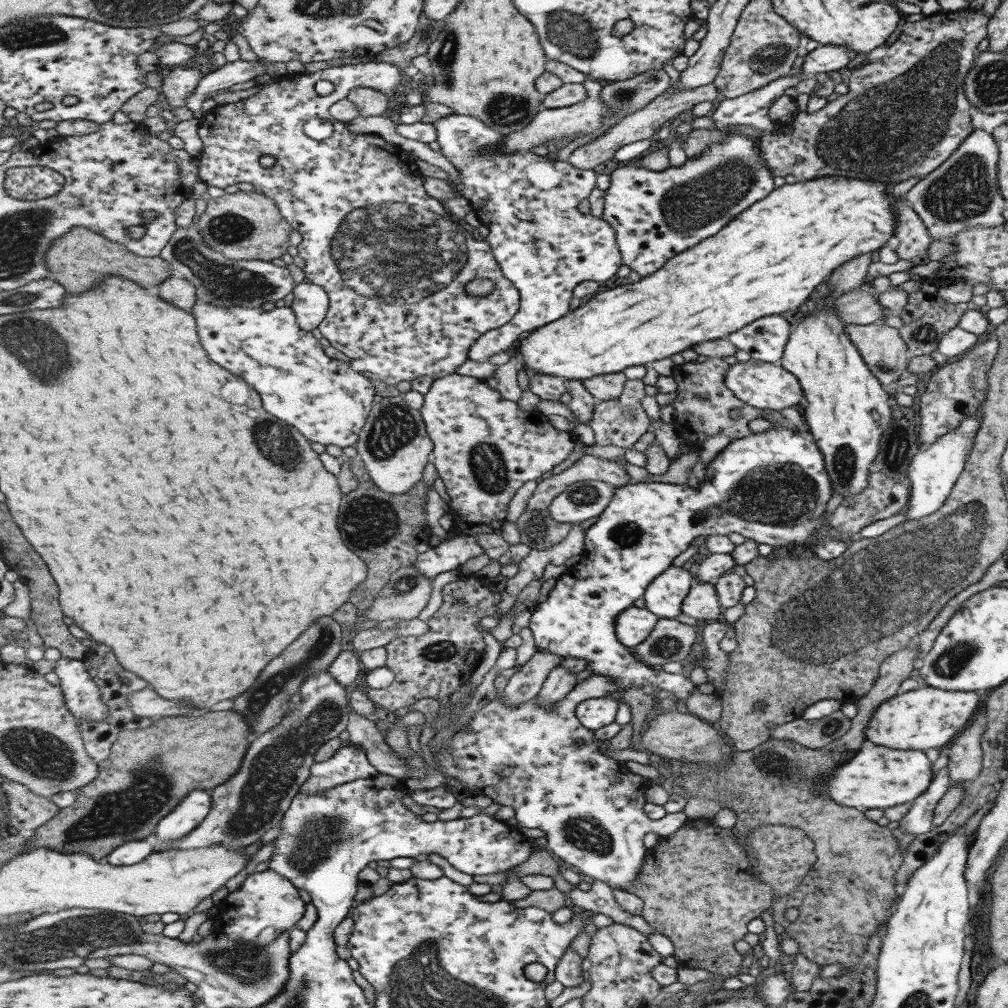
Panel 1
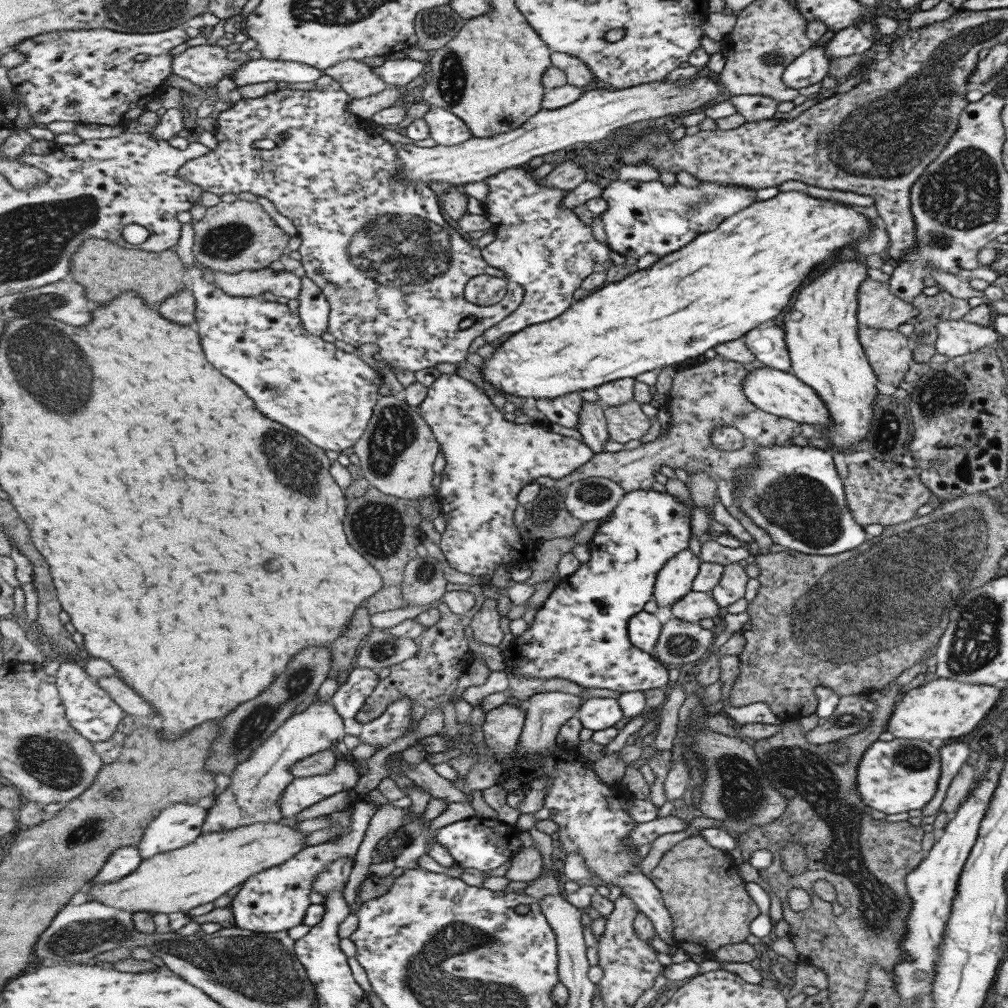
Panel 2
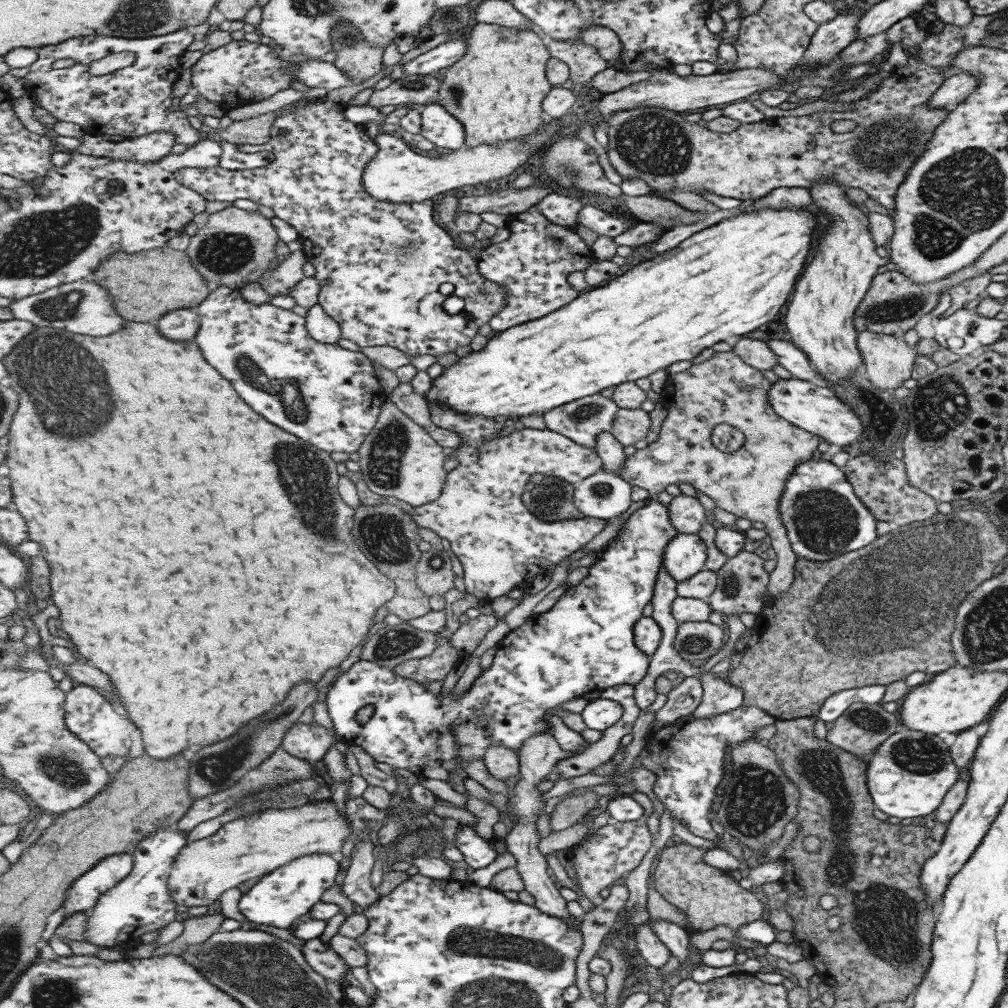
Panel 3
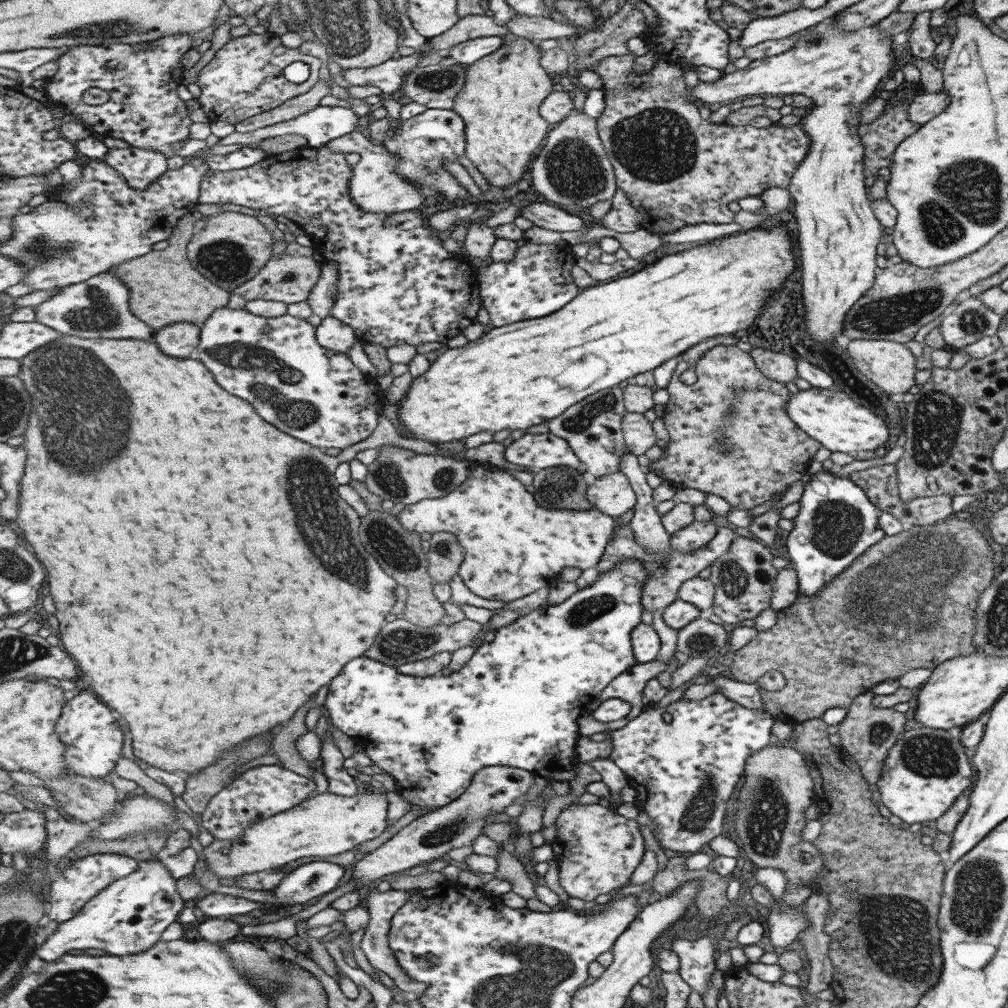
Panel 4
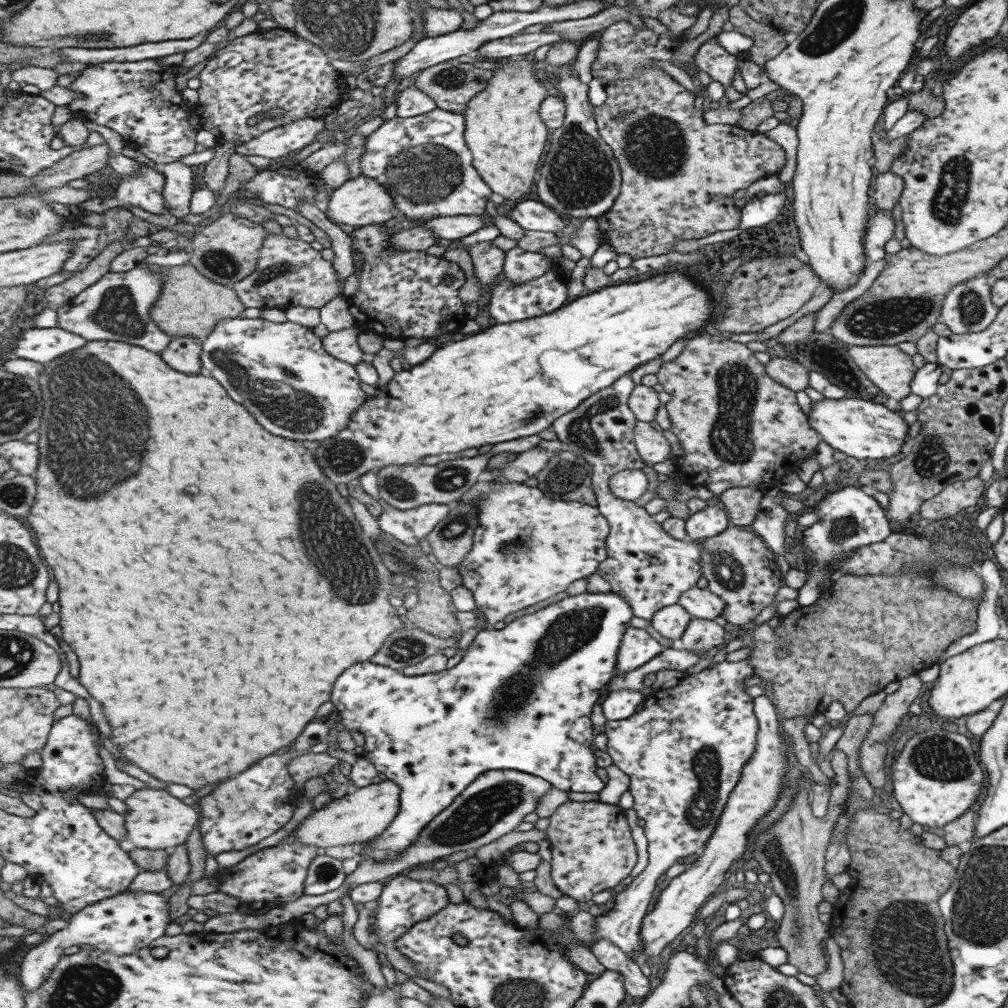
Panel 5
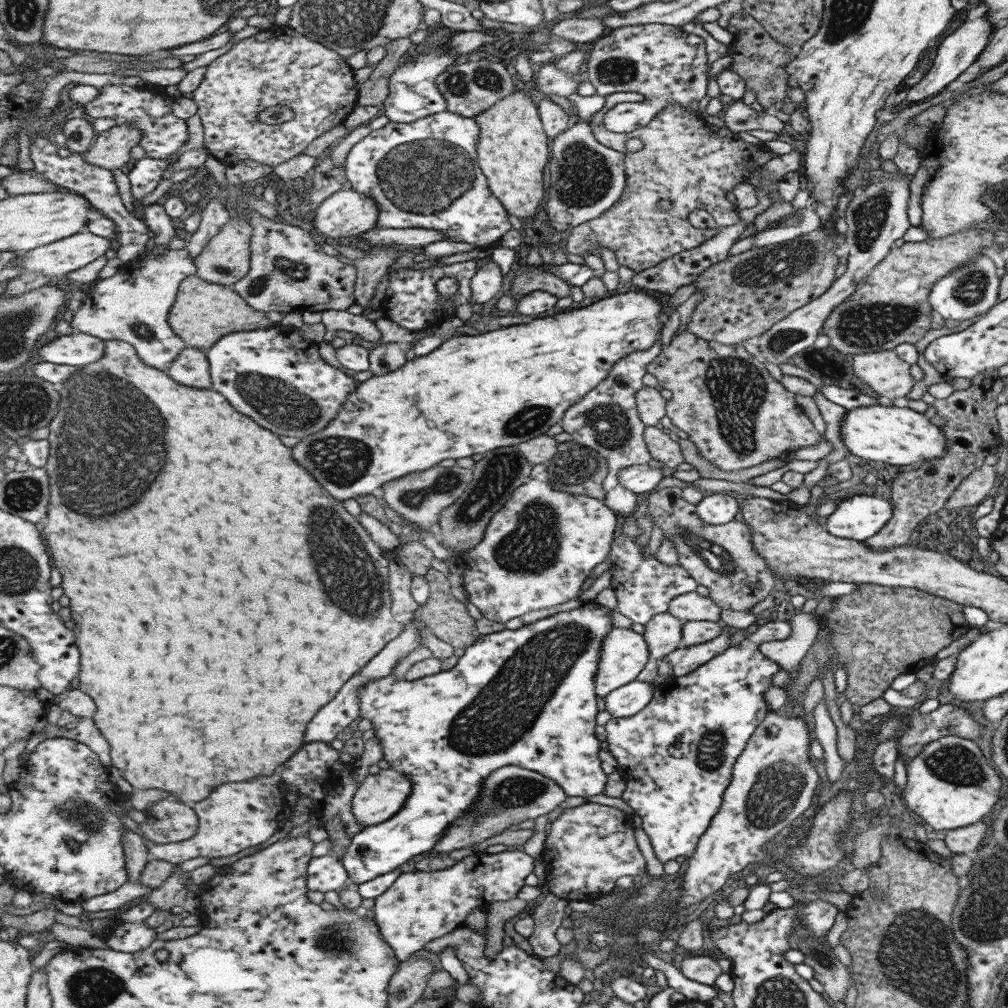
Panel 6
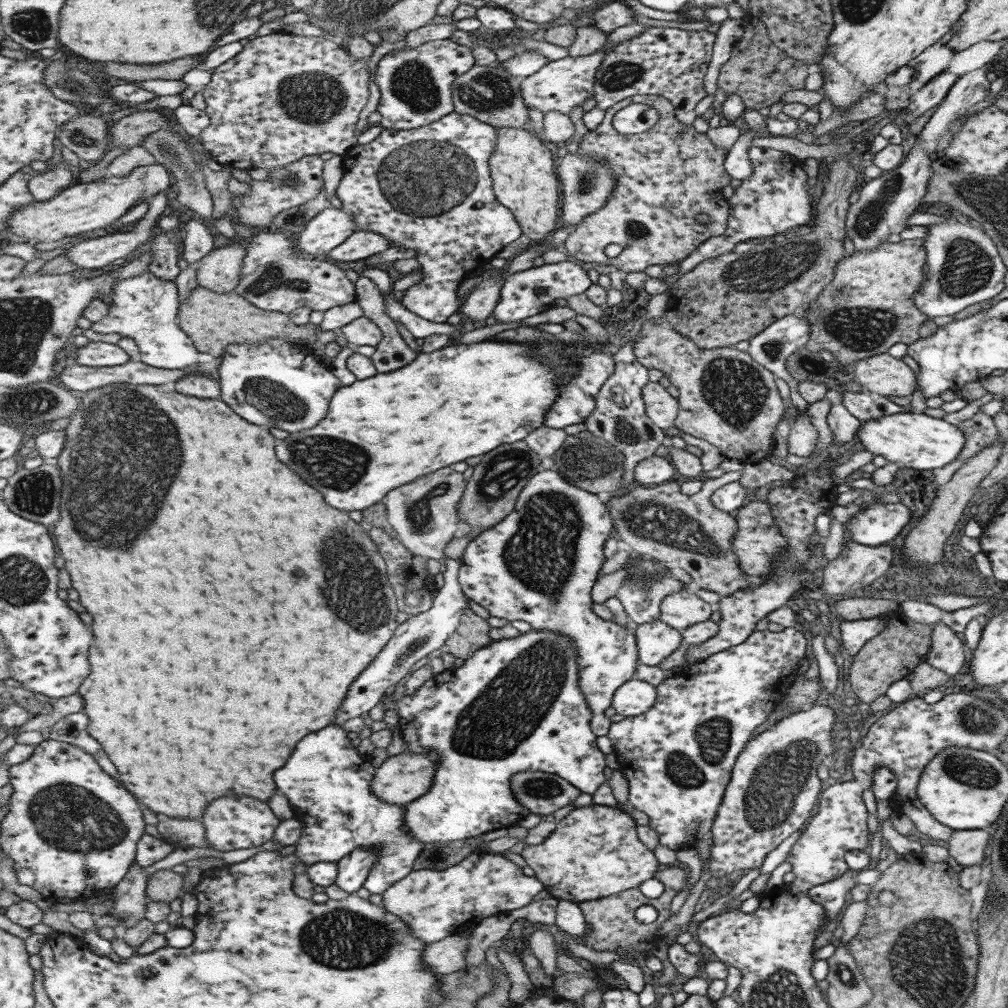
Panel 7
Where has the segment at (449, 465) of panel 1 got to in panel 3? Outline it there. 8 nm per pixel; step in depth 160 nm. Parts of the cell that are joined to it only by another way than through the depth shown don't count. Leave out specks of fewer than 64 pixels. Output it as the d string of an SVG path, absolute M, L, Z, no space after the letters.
M428 403L427 405L432 422L441 428L447 428L447 430L452 430L453 432L458 433L458 436L462 438L462 445L455 449L454 456L458 459L459 464L452 471L448 472L446 485L443 487L442 495L435 500L435 502L424 504L421 507L413 507L413 512L411 514L420 527L429 528L440 537L448 540L450 543L450 549L456 555L464 568L464 583L466 584L466 591L473 594L475 598L479 598L479 600L484 598L492 600L494 598L499 598L500 596L507 596L511 590L526 590L531 586L531 582L533 582L537 576L541 576L543 572L547 572L549 567L555 564L557 566L559 562L563 561L565 556L571 556L571 554L579 552L581 548L585 548L585 546L587 546L587 544L589 544L597 534L601 534L601 532L605 530L605 526L607 526L605 519L591 518L590 516L583 516L575 520L558 520L557 522L545 521L541 516L533 514L529 509L529 506L525 506L525 504L523 504L523 500L521 500L521 498L523 498L523 492L525 492L525 486L531 482L531 476L533 476L533 474L557 476L563 480L577 483L578 481L585 480L586 478L589 478L603 470L604 462L597 449L583 446L582 444L575 442L572 438L569 438L567 435L559 434L557 431L547 428L542 430L526 428L518 430L517 433L502 435L501 430L503 430L504 424L501 422L495 422L493 418L481 415L477 415L476 417L464 415L457 409L450 407L449 405L444 405L443 403Z

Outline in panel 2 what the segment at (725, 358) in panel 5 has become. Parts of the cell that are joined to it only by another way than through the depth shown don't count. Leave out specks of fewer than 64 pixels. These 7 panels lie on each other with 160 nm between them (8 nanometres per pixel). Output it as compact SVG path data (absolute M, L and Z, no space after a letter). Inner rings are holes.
M719 355L693 368L675 372L671 387L666 394L667 398L670 398L668 409L671 414L667 435L658 436L648 443L641 443L631 450L595 453L586 465L579 467L569 477L560 478L550 484L555 490L562 492L578 480L597 476L614 480L626 492L647 490L651 489L651 484L655 481L653 473L659 472L659 466L663 464L673 470L682 468L687 474L705 471L712 480L717 474L731 484L731 490L733 490L738 470L750 471L754 467L756 463L754 454L759 447L793 445L789 438L795 434L801 434L799 423L763 412L745 398L740 384L747 373L743 364ZM717 426L736 428L743 435L743 446L737 450L714 447L710 441L710 434Z

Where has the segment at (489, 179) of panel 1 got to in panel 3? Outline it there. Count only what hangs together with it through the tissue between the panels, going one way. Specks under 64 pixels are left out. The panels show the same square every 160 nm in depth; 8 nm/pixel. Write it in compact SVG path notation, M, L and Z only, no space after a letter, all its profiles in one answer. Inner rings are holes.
M429 104L421 107L422 136L434 145L451 151L466 145L465 126L444 106ZM533 205L509 222L510 237L483 248L477 259L480 271L508 288L507 306L489 323L498 333L546 317L571 304L583 291L567 283L569 274L587 270L595 258L591 247L571 227L553 224Z

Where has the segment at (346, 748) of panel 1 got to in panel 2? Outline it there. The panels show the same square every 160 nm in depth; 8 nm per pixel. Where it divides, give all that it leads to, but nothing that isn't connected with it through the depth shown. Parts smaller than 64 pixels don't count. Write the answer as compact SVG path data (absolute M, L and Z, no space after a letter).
M347 755L338 757L335 768L329 774L295 778L282 796L284 816L291 817L333 794L352 789L361 776L361 766Z

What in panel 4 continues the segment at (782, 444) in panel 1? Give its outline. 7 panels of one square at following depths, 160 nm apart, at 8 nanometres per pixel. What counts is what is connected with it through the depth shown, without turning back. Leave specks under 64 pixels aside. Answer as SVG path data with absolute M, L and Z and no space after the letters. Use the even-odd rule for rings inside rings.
M830 471L811 474L798 499L799 511L792 518L793 528L786 533L785 550L797 576L796 596L817 596L833 576L843 570L885 534L877 526L880 510L869 502L866 494L848 478ZM623 559L623 562L619 562L611 572L601 574L599 582L591 584L585 590L579 589L563 603L539 607L518 618L515 623L499 629L491 643L483 642L461 669L451 672L449 675L437 674L421 678L418 675L403 674L398 667L379 662L365 655L354 658L346 664L342 673L338 674L328 686L325 708L328 711L330 722L334 728L351 737L356 745L360 745L373 763L395 780L399 794L412 802L412 810L429 807L441 808L451 804L451 801L457 800L466 792L467 787L480 770L493 765L517 767L543 777L549 782L556 780L569 783L575 778L575 766L579 762L578 759L575 759L575 751L573 751L575 740L581 736L577 718L589 712L591 701L598 699L603 690L615 680L615 677L621 676L623 672L631 669L637 663L632 653L629 634L639 624L642 606L641 586L645 581L647 581L647 570L639 559Z

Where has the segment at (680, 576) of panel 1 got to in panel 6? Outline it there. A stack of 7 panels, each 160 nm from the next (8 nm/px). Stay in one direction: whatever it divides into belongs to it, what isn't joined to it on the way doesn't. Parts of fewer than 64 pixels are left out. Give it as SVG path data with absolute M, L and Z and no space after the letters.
M720 492L706 494L695 506L695 514L705 524L727 525L734 523L739 506L734 493Z

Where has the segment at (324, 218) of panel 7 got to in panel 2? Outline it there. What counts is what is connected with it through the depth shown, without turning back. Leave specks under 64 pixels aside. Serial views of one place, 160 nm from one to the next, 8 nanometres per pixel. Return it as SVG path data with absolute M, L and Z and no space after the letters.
M698 73L696 76L687 80L670 82L662 79L659 82L651 82L635 87L617 90L589 90L583 93L578 102L565 106L559 110L541 110L539 114L532 117L523 127L506 132L503 134L491 135L490 137L473 137L471 140L464 142L462 145L442 146L436 145L433 148L421 148L421 146L409 145L407 142L390 142L391 146L397 150L399 162L403 162L402 172L396 179L401 179L406 183L426 182L447 182L452 188L460 188L463 184L471 182L481 182L490 176L508 168L517 168L527 166L533 158L543 157L554 152L563 152L563 149L577 144L577 142L597 143L598 140L608 138L609 135L618 127L630 126L631 123L644 121L648 119L657 119L659 117L668 117L675 121L681 117L681 113L691 111L702 104L705 104L719 94L719 85L713 79L713 75L708 73Z

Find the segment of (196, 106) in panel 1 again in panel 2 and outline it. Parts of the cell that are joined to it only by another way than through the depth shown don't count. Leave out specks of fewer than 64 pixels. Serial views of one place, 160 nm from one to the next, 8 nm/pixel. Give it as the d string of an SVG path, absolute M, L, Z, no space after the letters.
M260 58L239 65L232 78L236 87L263 82L317 83L325 75L324 70L302 62L267 60Z

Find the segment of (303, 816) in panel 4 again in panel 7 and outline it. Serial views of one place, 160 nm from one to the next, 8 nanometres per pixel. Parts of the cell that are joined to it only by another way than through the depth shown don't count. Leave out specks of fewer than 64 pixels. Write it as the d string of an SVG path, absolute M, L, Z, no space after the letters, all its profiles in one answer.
M403 751L388 757L377 768L372 782L372 793L389 804L410 805L413 801L417 801L418 798L429 792L429 789L433 786L436 770L436 762L428 753Z

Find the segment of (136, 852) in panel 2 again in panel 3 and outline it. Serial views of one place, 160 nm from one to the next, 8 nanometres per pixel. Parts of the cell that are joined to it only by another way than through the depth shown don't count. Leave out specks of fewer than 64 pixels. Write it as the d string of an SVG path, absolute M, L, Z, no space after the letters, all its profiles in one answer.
M132 853L114 854L104 858L93 870L76 880L74 886L70 888L62 906L63 920L74 914L92 910L103 894L126 880L133 869Z

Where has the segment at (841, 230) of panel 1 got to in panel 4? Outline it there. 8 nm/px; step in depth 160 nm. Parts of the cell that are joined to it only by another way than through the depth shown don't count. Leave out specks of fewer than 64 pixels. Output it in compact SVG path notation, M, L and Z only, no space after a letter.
M781 226L777 228L759 228L759 230L739 231L740 234L733 236L711 239L710 242L698 245L693 248L676 252L661 257L659 260L650 264L644 264L644 267L633 272L629 276L618 278L602 285L595 284L589 286L582 293L579 293L573 301L557 313L550 314L548 317L533 318L527 321L517 322L507 326L494 327L488 333L483 334L479 339L468 342L465 346L453 349L447 349L445 352L439 352L437 360L431 364L430 369L423 375L414 378L406 395L401 399L400 405L397 402L398 415L402 425L407 428L413 436L411 438L420 438L426 441L452 442L469 438L477 432L483 430L519 430L526 429L529 426L537 426L543 422L549 422L557 418L561 413L565 413L571 406L581 402L584 398L590 397L599 391L613 388L621 380L631 380L641 372L653 371L663 362L682 354L695 346L705 338L716 337L717 335L733 335L738 330L745 330L755 318L761 313L763 304L769 300L778 288L789 278L793 272L793 254L791 253L791 236L785 232Z

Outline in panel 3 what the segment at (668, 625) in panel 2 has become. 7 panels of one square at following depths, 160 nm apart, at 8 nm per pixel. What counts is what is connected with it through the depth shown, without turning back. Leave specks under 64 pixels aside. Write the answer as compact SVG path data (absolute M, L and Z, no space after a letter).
M708 621L680 623L673 638L673 649L684 660L703 662L723 646L723 626Z

